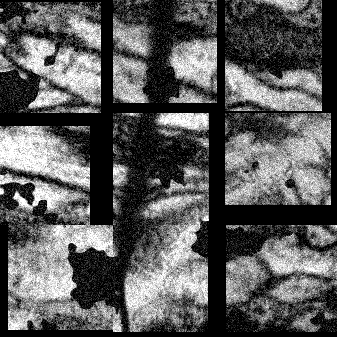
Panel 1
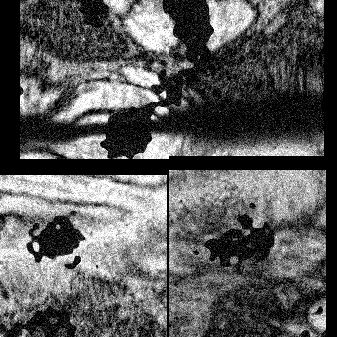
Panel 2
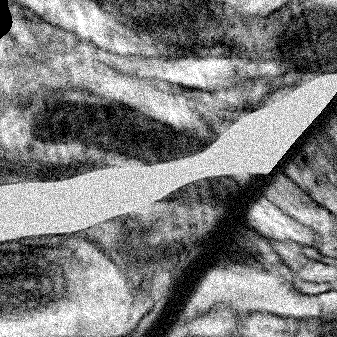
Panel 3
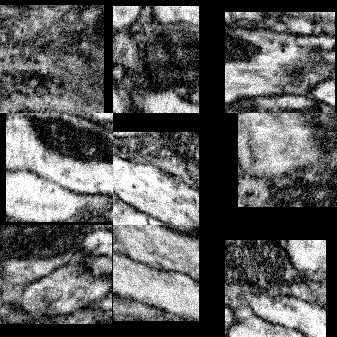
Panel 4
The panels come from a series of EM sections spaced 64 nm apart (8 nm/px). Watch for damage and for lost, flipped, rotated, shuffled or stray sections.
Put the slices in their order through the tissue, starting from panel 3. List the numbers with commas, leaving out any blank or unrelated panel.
3, 1, 4, 2

